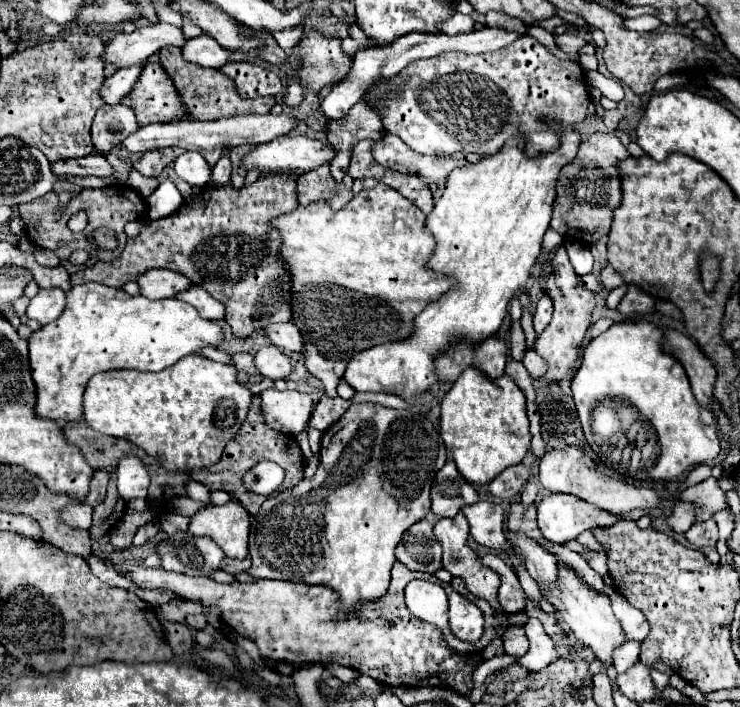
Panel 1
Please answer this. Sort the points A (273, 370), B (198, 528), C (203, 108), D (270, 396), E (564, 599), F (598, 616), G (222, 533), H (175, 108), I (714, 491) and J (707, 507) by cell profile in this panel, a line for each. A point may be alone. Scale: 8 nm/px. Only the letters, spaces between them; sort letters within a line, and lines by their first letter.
A
B G
C
D
E F
H
I J

